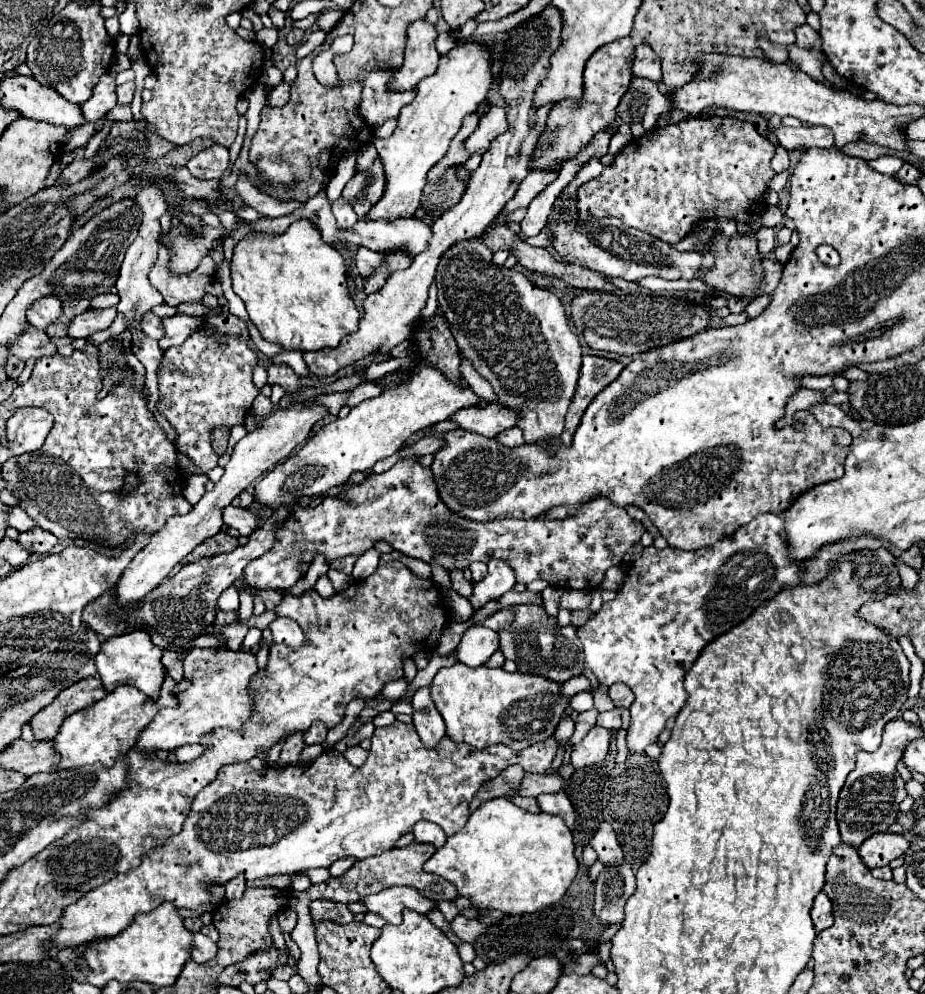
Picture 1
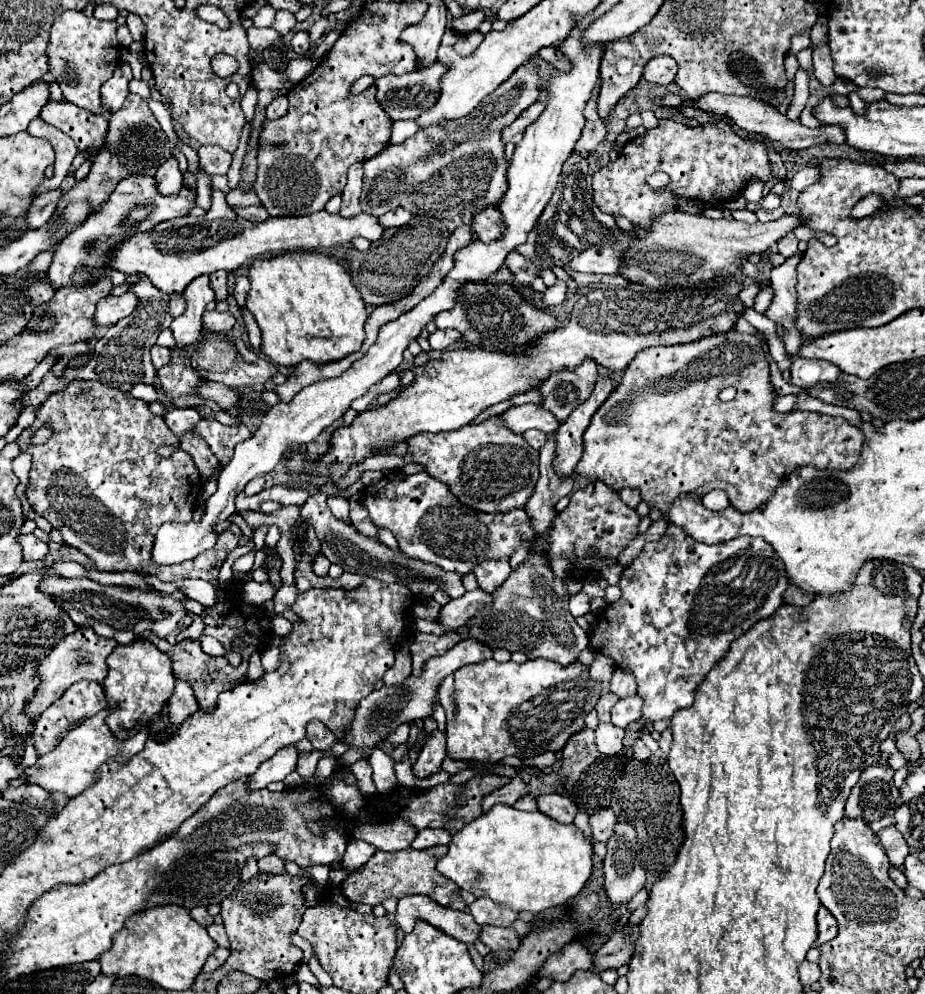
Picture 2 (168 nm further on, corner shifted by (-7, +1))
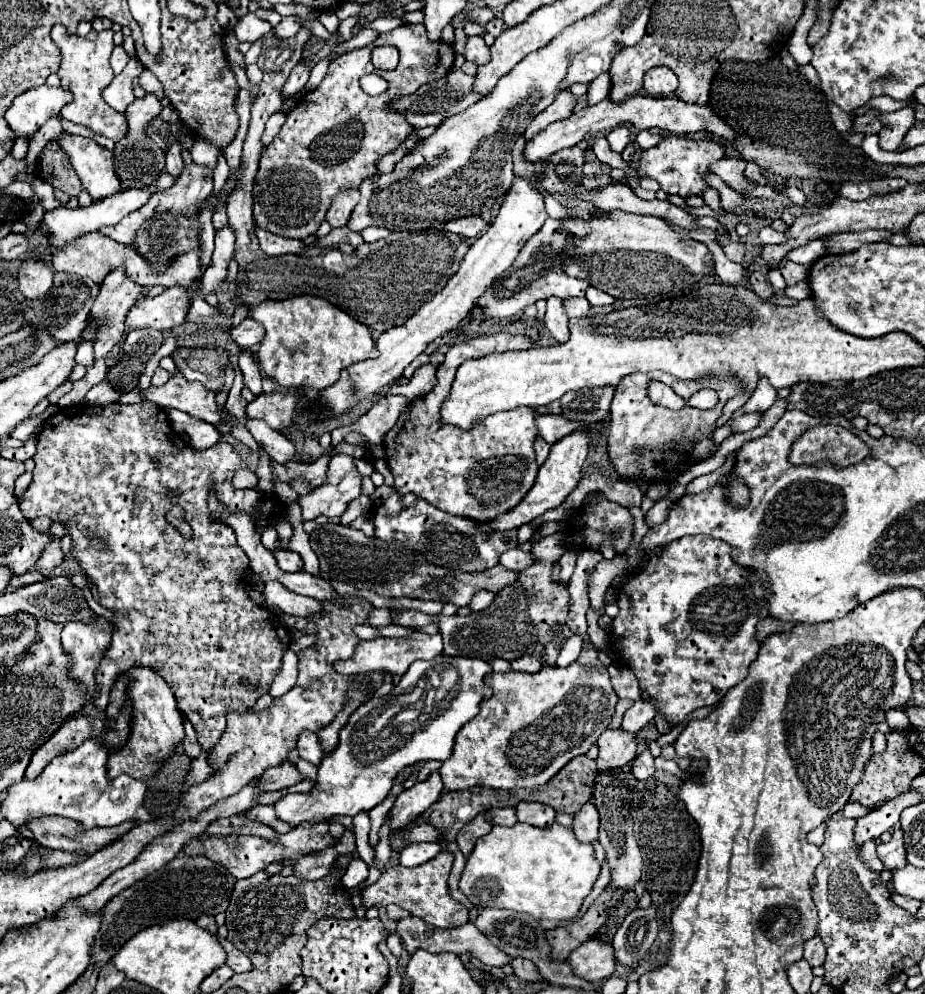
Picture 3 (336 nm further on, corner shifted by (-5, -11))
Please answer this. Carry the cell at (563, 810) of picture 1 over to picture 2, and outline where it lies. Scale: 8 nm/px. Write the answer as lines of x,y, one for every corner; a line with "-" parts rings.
545,794
537,798
539,810
547,816
551,816
557,822
563,824
573,824
579,808
577,804
569,798
569,796
561,796
561,794

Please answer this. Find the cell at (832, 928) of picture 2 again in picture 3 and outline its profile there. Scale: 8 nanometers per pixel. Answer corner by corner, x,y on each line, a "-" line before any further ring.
815,936
811,940
805,942
805,954
803,958
809,962
809,966
823,966
823,960
825,960
825,946
821,944
821,938

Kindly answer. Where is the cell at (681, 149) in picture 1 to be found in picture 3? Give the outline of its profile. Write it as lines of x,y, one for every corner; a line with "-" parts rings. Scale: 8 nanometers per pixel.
667,134
659,146
649,148
641,154
637,172
639,172
639,176
649,176
649,178
657,180
667,194
677,194
681,198
687,198
693,194
699,196
703,190
709,188
703,180
703,174
709,172
707,166
711,162
721,160
721,158
723,158
723,148
717,142
689,140
689,138
677,138
673,134

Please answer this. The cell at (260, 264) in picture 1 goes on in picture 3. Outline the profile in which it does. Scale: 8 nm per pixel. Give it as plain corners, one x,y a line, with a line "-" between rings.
295,296
283,302
265,300
251,308
251,318
267,330
257,350
263,372
283,388
303,388
303,408
315,408
319,392
335,384
343,368
377,356
369,328
317,296

